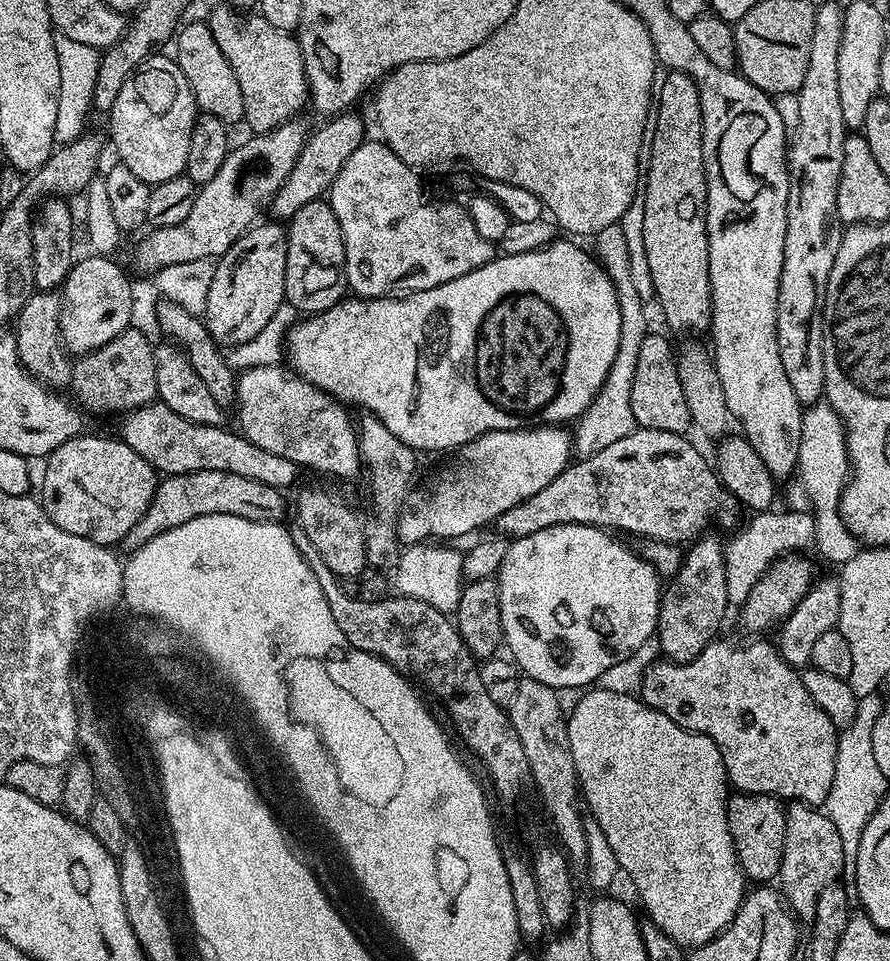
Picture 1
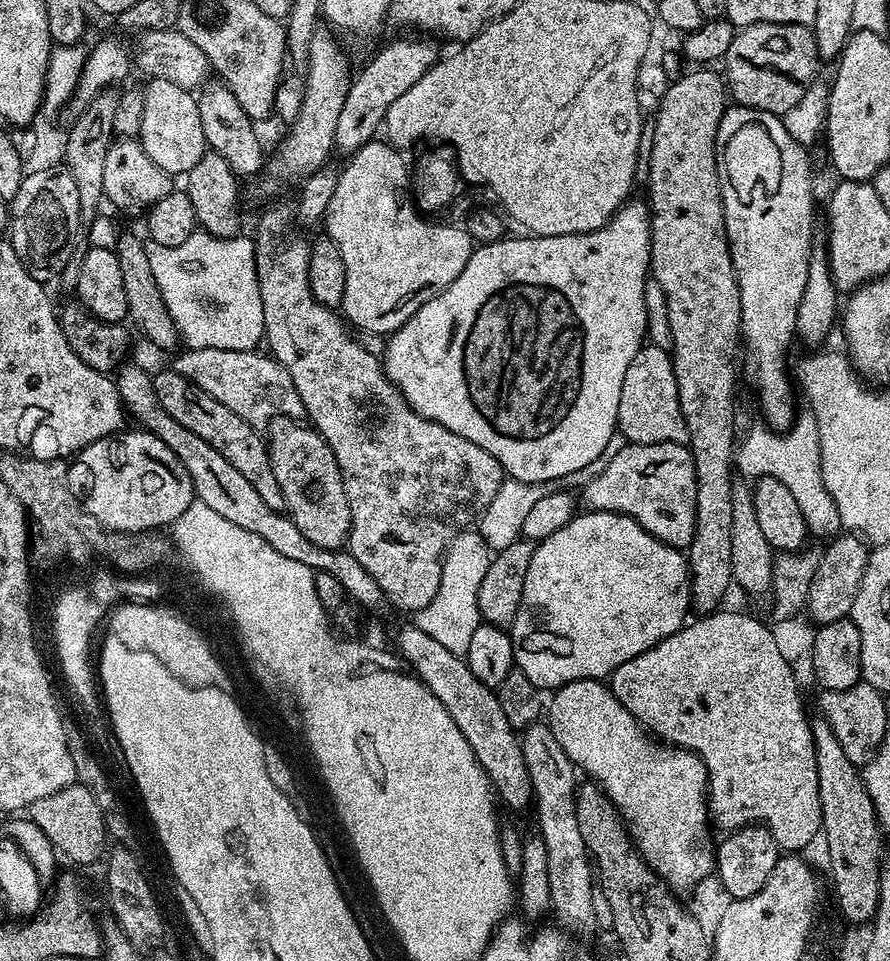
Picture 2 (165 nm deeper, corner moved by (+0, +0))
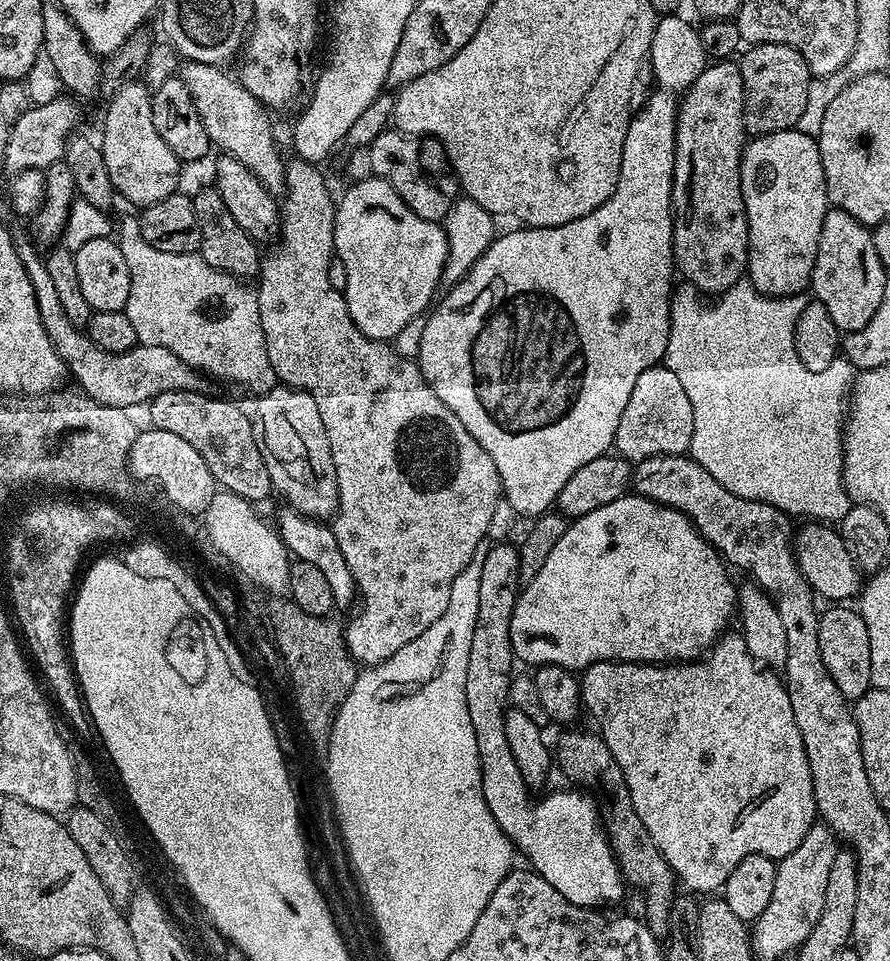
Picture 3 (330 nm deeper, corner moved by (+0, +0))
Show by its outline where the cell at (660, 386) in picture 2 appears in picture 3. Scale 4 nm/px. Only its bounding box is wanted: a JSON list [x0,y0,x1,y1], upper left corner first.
[615,366,694,462]

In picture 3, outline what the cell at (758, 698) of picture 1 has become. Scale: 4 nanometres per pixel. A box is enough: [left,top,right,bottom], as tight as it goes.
[578,635,818,894]

